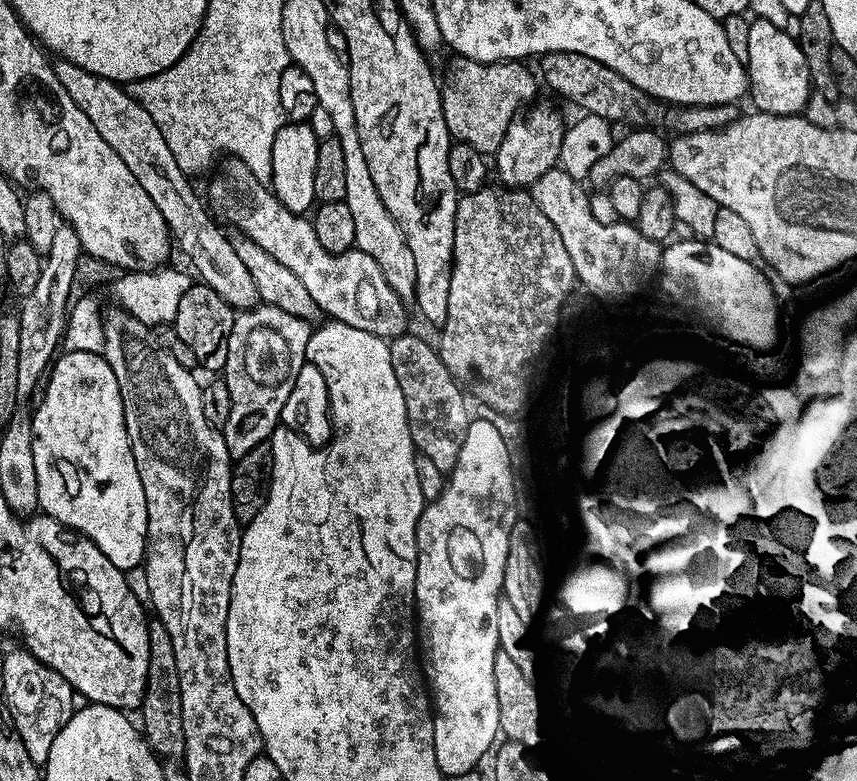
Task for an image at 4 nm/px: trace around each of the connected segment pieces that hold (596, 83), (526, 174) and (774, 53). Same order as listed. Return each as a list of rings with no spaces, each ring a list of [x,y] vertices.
[[[547,52],[545,56],[539,57],[538,64],[540,64],[540,72],[538,68],[539,79],[543,81],[543,83],[544,80],[546,83],[548,83],[549,90],[552,92],[557,92],[557,94],[560,96],[565,96],[565,98],[568,99],[570,103],[577,104],[578,107],[584,108],[580,110],[583,110],[589,116],[601,116],[601,118],[609,122],[632,119],[634,122],[633,125],[636,126],[640,126],[643,124],[648,126],[655,125],[655,120],[660,120],[664,116],[665,105],[663,103],[650,102],[649,97],[645,96],[644,93],[639,92],[639,90],[636,89],[634,85],[629,82],[629,80],[627,80],[626,78],[622,78],[614,70],[610,70],[609,68],[607,68],[602,62],[594,62],[594,58],[586,58],[586,54],[574,54],[573,52]]]
[[[535,104],[527,109],[528,113],[525,111],[510,122],[498,150],[494,153],[496,176],[500,179],[497,181],[505,188],[527,189],[542,174],[557,167],[566,120],[560,117],[558,109],[551,108],[548,104]]]
[[[759,18],[753,19],[747,35],[749,60],[748,92],[757,109],[779,116],[792,116],[805,111],[808,93],[813,89],[810,70],[800,49],[800,41],[788,28],[779,28]]]

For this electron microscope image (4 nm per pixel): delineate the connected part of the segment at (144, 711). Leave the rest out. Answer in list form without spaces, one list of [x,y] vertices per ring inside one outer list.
[[[152,618],[147,623],[150,638],[150,664],[146,666],[144,701],[140,703],[138,709],[138,715],[144,719],[142,735],[157,757],[168,762],[180,762],[184,759],[184,731],[182,730],[182,698],[178,686],[178,666],[174,662],[174,646],[170,643],[170,634],[166,634],[166,626],[162,626],[160,620]]]

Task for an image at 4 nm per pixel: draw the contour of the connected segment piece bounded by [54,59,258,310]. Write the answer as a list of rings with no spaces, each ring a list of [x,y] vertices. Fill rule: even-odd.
[[[57,59],[54,67],[58,82],[66,86],[66,94],[74,98],[78,110],[82,110],[82,114],[94,122],[94,130],[106,138],[106,143],[114,146],[114,154],[126,162],[130,174],[138,178],[138,186],[150,194],[173,241],[196,267],[195,275],[234,310],[256,307],[258,297],[254,290],[254,278],[250,278],[246,266],[238,259],[238,254],[234,254],[229,233],[224,233],[216,225],[215,218],[204,209],[205,201],[202,196],[200,201],[199,194],[192,189],[188,181],[191,180],[189,173],[181,170],[178,162],[174,162],[174,154],[170,154],[170,146],[166,146],[166,138],[162,138],[158,122],[154,122],[154,118],[150,118],[144,107],[128,93],[127,87],[117,81],[90,74],[90,70],[82,70],[82,66],[74,66],[69,60]]]

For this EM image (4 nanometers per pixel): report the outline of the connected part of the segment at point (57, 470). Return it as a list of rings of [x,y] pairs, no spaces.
[[[64,352],[55,357],[54,363],[50,368],[50,375],[43,385],[43,392],[44,397],[41,398],[40,405],[35,405],[32,414],[34,467],[37,474],[37,502],[42,509],[43,515],[53,516],[58,523],[65,524],[73,532],[79,532],[80,535],[93,540],[98,546],[98,550],[102,550],[102,554],[106,554],[106,558],[110,558],[110,562],[114,562],[114,566],[118,566],[122,570],[141,566],[144,550],[148,542],[146,490],[142,490],[142,478],[138,478],[138,466],[134,462],[130,438],[126,434],[126,422],[124,421],[124,411],[122,410],[122,394],[118,390],[118,378],[114,378],[114,370],[110,370],[110,366],[104,361],[101,353]]]

